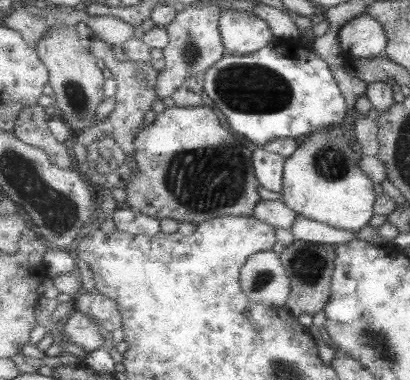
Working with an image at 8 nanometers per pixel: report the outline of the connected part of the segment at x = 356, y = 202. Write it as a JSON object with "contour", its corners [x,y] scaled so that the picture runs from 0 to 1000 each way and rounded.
{"contour":[[[807,342],[744,358],[724,397],[698,421],[685,526],[741,574],[873,613],[900,595],[922,529],[910,474],[885,450],[883,411],[866,400],[846,358],[817,355]]]}

